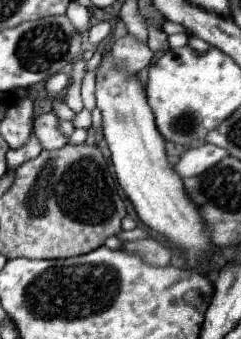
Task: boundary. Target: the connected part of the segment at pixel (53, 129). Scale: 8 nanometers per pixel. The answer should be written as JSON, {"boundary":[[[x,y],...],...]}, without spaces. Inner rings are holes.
{"boundary":[[[53,112],[49,114],[39,114],[33,122],[33,134],[39,138],[43,150],[57,150],[65,146],[69,140],[61,136],[57,130],[57,116]]]}

